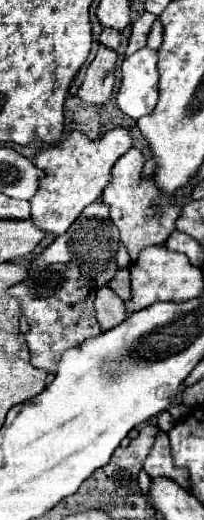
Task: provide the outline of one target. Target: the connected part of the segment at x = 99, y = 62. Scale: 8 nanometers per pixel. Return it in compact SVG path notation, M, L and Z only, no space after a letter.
M98 44L98 54L86 70L86 78L78 90L78 96L84 102L104 104L114 90L116 82L114 68L116 68L116 52L106 48L104 44Z

